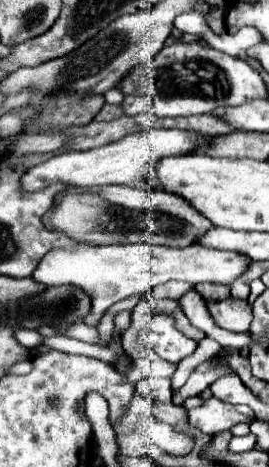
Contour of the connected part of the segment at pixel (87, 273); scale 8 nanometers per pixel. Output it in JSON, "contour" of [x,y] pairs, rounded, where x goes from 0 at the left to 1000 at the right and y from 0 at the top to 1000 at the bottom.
{"contour":[[[290,520],[283,533],[201,533],[186,537],[119,593],[171,615],[193,610],[283,610],[305,615],[342,640],[335,700],[357,700],[372,679],[401,657],[431,645],[454,645],[483,632],[535,632],[565,615],[625,602],[684,602],[706,610],[736,606],[796,606],[796,610],[855,610],[929,572],[937,555],[922,546],[892,546],[877,537],[818,537],[781,533],[758,525],[706,525],[684,533],[647,529],[595,529],[558,520],[506,520],[506,525],[320,525]]]}

